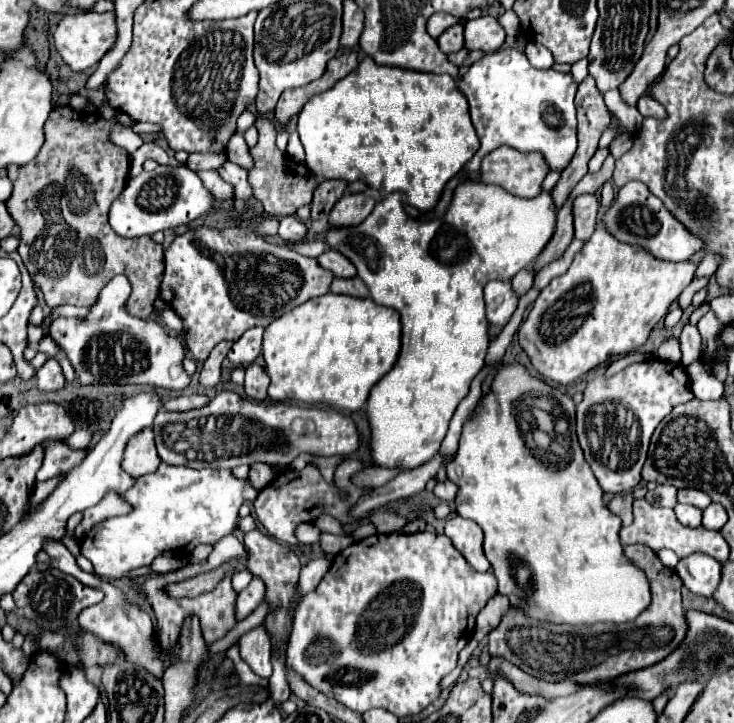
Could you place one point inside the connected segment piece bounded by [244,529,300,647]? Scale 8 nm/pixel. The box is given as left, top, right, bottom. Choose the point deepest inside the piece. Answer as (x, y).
(278, 566)

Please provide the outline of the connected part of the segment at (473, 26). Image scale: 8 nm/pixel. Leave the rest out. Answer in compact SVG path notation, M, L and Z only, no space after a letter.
M478 17L474 21L464 21L464 41L468 49L480 49L484 53L494 53L502 47L506 39L504 29L494 17Z

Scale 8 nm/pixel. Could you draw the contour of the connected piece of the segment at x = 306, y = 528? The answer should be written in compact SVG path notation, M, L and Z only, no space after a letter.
M302 523L295 530L296 538L307 544L317 543L319 541L321 530L314 523Z

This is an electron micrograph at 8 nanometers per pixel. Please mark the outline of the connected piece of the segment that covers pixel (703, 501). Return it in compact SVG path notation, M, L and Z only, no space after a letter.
M680 489L678 491L678 501L694 505L698 509L706 509L712 503L712 499L704 491L700 491L700 489Z

